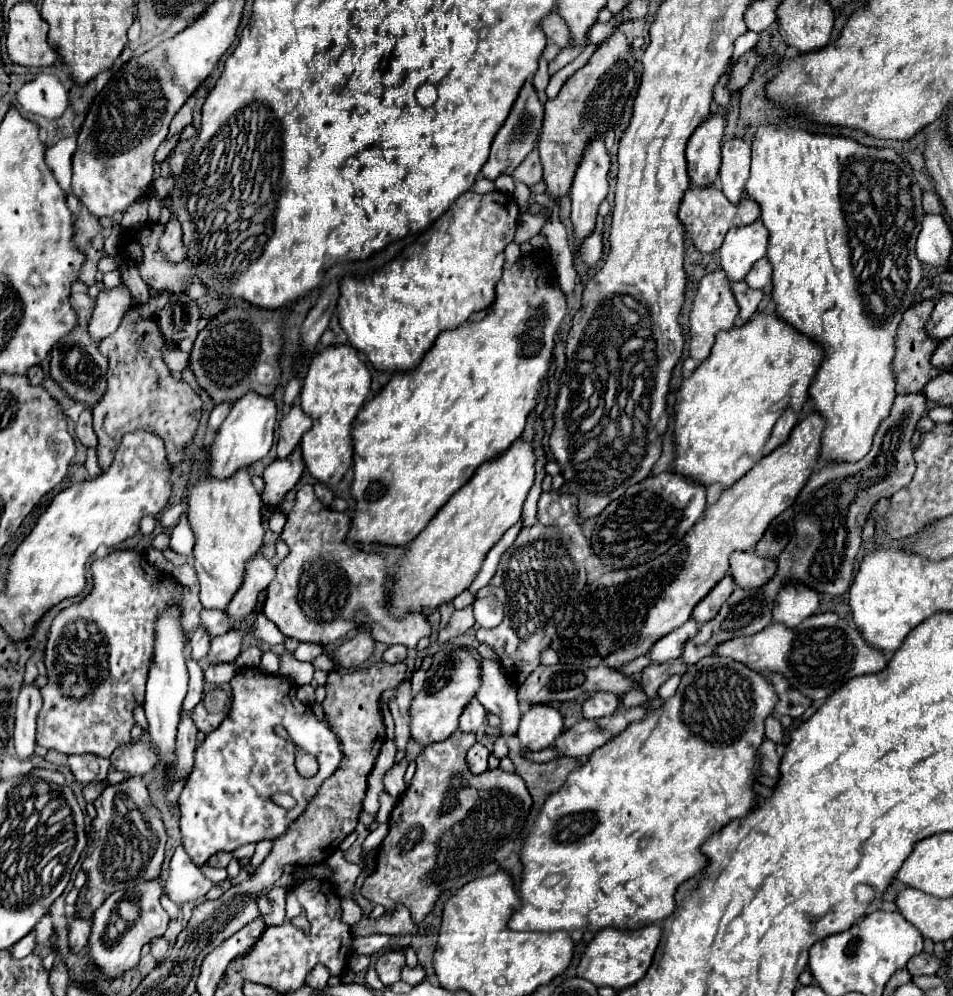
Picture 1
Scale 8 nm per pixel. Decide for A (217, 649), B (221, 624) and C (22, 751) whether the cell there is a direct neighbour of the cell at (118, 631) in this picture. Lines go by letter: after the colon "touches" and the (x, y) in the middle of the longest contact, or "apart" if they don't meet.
A: apart
B: touches (199, 616)
C: touches (37, 715)

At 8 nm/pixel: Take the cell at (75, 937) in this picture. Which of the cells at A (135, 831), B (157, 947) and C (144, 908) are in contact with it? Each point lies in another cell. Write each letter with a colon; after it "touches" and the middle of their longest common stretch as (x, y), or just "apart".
A: touches (83, 918)
B: apart
C: touches (88, 934)

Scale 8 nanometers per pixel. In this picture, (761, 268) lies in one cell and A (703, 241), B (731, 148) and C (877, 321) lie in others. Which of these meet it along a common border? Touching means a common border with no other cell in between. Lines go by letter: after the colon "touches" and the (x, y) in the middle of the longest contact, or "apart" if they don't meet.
A: apart
B: apart
C: touches (772, 270)

